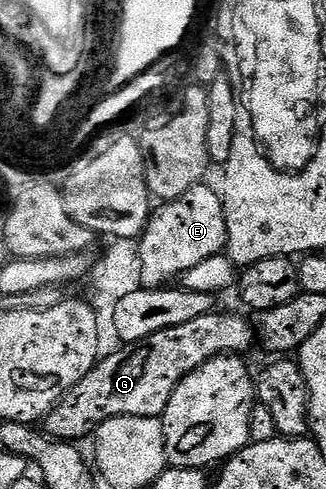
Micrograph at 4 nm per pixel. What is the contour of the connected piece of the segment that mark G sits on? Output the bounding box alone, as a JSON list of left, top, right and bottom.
[47,311,256,443]

